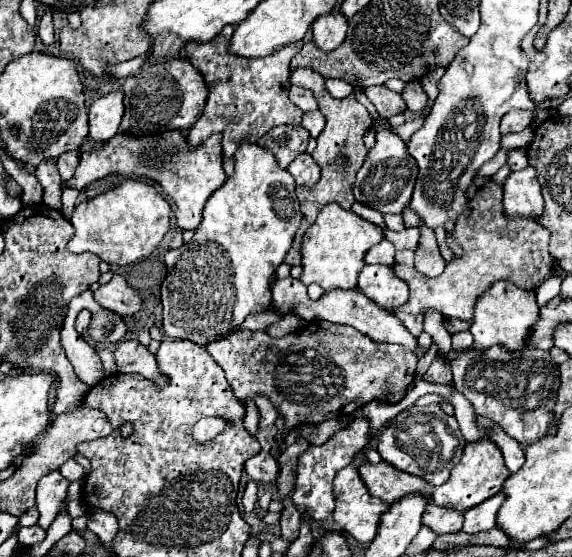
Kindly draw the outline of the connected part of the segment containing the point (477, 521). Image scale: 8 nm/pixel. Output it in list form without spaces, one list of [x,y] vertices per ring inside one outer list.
[[[504,493],[486,499],[484,503],[480,503],[480,507],[472,507],[472,511],[466,511],[462,531],[466,533],[490,531],[496,525],[496,511],[500,509],[502,503],[504,503]]]

